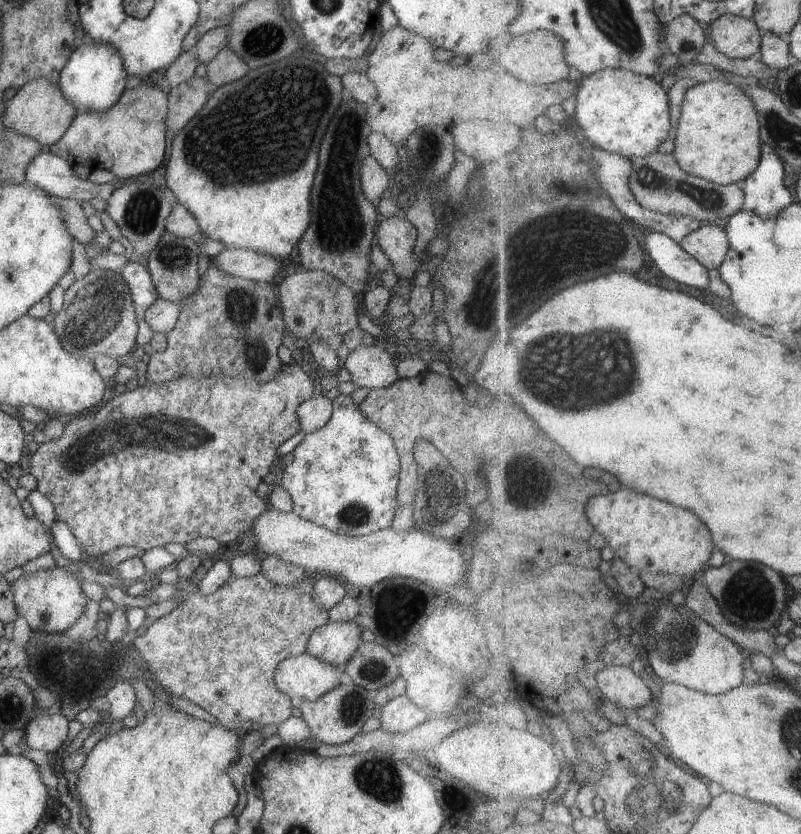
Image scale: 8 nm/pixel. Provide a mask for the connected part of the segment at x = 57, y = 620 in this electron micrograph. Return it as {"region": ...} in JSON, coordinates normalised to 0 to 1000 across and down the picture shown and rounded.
{"region":[[[71,680],[44,687],[26,687],[12,698],[17,728],[39,754],[51,758],[79,758],[105,731],[109,715],[102,709],[102,694],[81,681]]]}

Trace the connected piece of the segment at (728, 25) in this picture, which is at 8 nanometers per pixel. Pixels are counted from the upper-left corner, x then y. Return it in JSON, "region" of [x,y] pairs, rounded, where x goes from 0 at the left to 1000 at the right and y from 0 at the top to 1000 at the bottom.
{"region":[[[920,18],[899,19],[886,30],[886,44],[903,65],[914,71],[934,71],[951,60],[953,36],[940,23]]]}

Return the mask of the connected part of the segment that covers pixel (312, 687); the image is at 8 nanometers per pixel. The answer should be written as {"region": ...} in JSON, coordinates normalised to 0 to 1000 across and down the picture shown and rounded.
{"region":[[[378,782],[350,791],[341,813],[343,823],[362,839],[390,841],[423,820],[422,811],[427,803]]]}

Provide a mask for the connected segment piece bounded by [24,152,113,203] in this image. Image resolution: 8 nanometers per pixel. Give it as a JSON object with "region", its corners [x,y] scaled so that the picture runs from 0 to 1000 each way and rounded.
{"region":[[[64,182],[46,183],[30,204],[30,216],[66,236],[94,239],[100,243],[115,237],[132,240],[141,228],[137,219],[119,222],[94,211],[89,194]]]}

